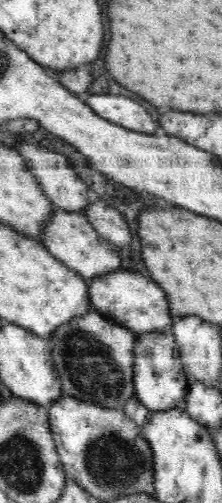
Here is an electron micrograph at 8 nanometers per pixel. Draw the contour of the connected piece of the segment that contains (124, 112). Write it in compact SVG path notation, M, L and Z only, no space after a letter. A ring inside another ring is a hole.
M101 93L91 95L85 102L97 115L127 129L153 134L157 127L158 121L151 117L147 109L129 97Z

